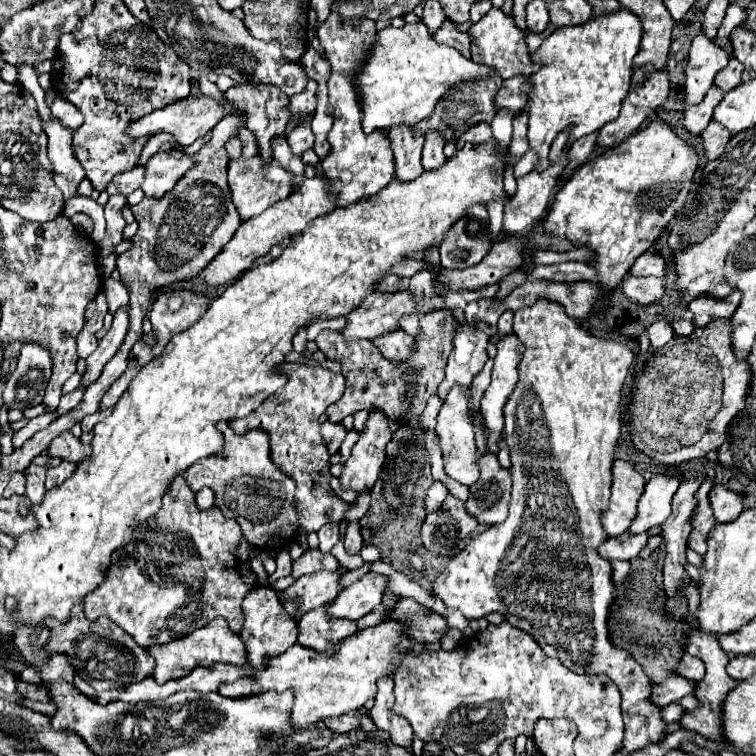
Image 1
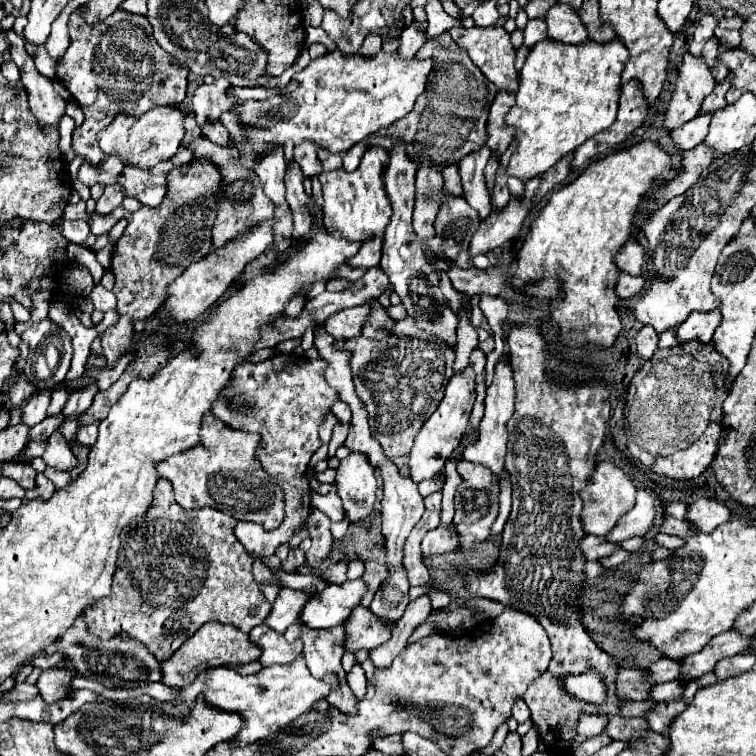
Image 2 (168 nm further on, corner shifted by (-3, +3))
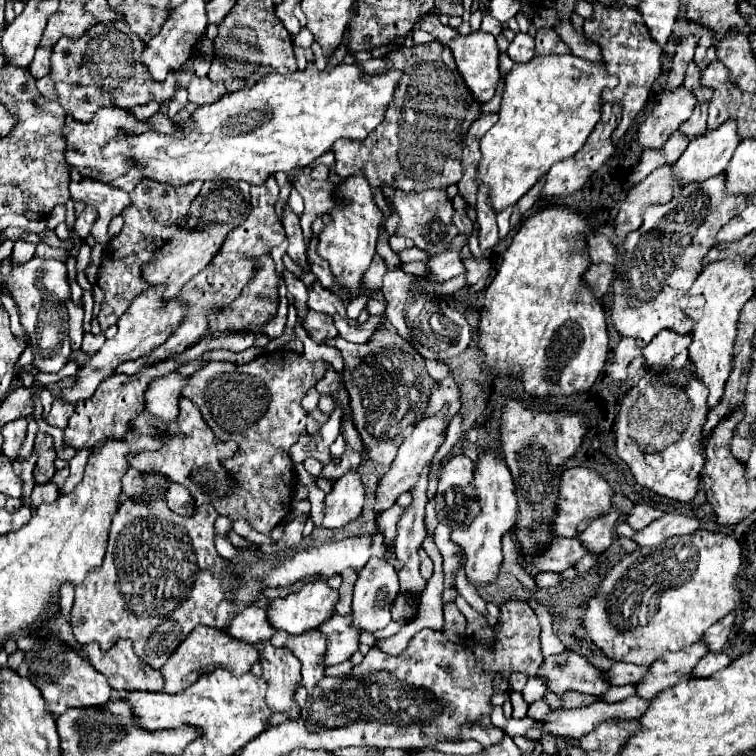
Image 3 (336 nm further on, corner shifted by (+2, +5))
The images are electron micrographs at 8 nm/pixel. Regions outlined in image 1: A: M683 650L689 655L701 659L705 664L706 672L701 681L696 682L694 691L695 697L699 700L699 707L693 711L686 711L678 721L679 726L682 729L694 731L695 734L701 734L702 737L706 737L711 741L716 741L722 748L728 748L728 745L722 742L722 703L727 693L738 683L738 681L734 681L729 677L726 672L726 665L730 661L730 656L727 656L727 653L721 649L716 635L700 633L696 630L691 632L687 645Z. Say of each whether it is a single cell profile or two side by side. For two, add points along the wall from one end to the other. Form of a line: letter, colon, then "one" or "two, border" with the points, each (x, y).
A: one

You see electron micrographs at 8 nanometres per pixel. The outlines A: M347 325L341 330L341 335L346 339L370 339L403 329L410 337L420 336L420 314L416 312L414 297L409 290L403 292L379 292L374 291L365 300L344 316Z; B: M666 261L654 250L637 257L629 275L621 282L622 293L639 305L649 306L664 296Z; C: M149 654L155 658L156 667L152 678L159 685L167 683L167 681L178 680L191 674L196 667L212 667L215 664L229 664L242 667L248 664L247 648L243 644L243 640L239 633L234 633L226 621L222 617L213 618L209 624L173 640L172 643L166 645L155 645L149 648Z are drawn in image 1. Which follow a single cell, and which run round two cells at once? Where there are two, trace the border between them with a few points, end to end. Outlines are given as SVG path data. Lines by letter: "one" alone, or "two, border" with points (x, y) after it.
A: two, border (416, 312), (406, 313), (399, 320), (400, 328)
B: two, border (629, 275), (652, 275), (662, 278)
C: one

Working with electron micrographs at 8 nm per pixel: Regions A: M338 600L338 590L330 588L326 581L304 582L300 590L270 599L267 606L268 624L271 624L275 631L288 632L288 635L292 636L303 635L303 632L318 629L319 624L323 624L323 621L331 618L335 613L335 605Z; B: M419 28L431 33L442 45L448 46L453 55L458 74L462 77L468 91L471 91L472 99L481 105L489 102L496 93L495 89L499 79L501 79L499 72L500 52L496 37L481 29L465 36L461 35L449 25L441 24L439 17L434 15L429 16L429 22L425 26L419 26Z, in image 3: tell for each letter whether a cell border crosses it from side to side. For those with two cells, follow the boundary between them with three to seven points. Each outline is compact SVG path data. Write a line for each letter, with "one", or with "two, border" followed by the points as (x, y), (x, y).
A: one
B: one

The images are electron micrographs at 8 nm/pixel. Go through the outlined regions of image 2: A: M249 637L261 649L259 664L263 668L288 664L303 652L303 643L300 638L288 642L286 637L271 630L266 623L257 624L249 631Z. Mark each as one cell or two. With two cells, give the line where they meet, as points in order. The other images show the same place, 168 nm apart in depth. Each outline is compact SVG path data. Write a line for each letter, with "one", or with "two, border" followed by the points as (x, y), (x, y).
A: one

